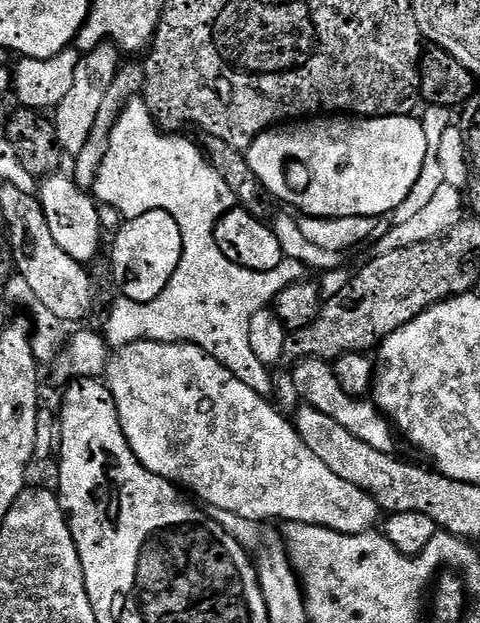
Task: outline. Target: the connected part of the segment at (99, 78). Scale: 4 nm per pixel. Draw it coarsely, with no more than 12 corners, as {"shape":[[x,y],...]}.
{"shape":[[102,44],[74,67],[72,90],[52,112],[67,157],[96,126],[120,67]]}

